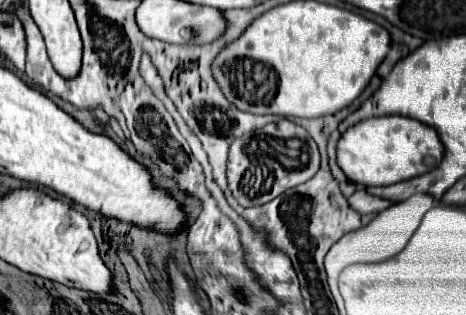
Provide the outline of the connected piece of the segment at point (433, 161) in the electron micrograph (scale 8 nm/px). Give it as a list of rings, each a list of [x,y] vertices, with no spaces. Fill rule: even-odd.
[[[405,116],[369,118],[349,126],[337,142],[337,164],[359,186],[389,186],[425,174],[443,160],[443,146],[431,126]]]

